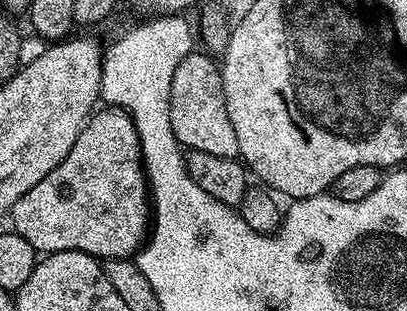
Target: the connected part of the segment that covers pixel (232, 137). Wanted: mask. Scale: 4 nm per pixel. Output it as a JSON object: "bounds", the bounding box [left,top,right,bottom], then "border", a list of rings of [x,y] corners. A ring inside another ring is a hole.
{"bounds":[170,51,238,157],"border":[[[192,51],[180,59],[180,67],[176,67],[172,75],[170,118],[175,139],[187,150],[208,151],[208,155],[221,157],[238,157],[236,130],[232,127],[232,119],[228,119],[228,107],[224,99],[222,70],[209,52]]]}

